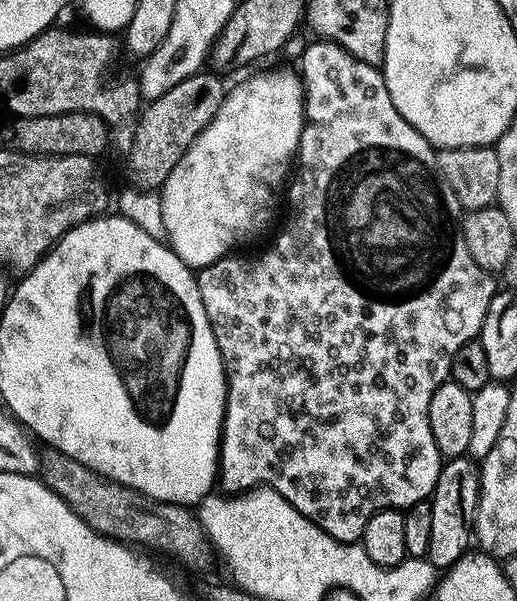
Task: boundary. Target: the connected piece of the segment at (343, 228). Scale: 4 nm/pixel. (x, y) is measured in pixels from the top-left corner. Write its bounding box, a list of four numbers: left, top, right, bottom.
[196,40,494,543]

